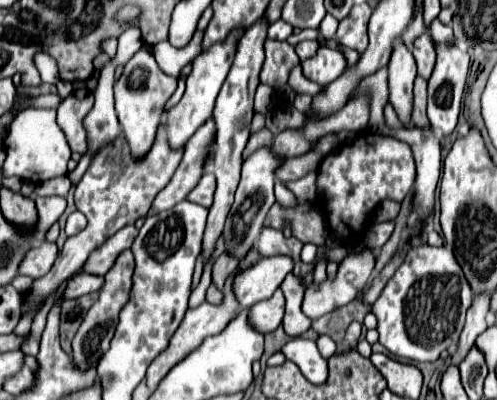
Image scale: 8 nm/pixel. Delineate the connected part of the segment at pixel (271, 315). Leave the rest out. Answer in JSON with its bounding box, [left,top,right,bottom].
[249,289,285,333]

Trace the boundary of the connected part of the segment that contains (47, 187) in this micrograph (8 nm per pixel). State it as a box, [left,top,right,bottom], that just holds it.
[35,177,71,197]

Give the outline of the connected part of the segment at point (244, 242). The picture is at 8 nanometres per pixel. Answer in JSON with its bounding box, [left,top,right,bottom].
[223,147,279,261]

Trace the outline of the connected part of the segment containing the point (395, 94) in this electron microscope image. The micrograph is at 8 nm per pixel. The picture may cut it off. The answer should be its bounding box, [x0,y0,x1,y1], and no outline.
[389,39,417,127]

